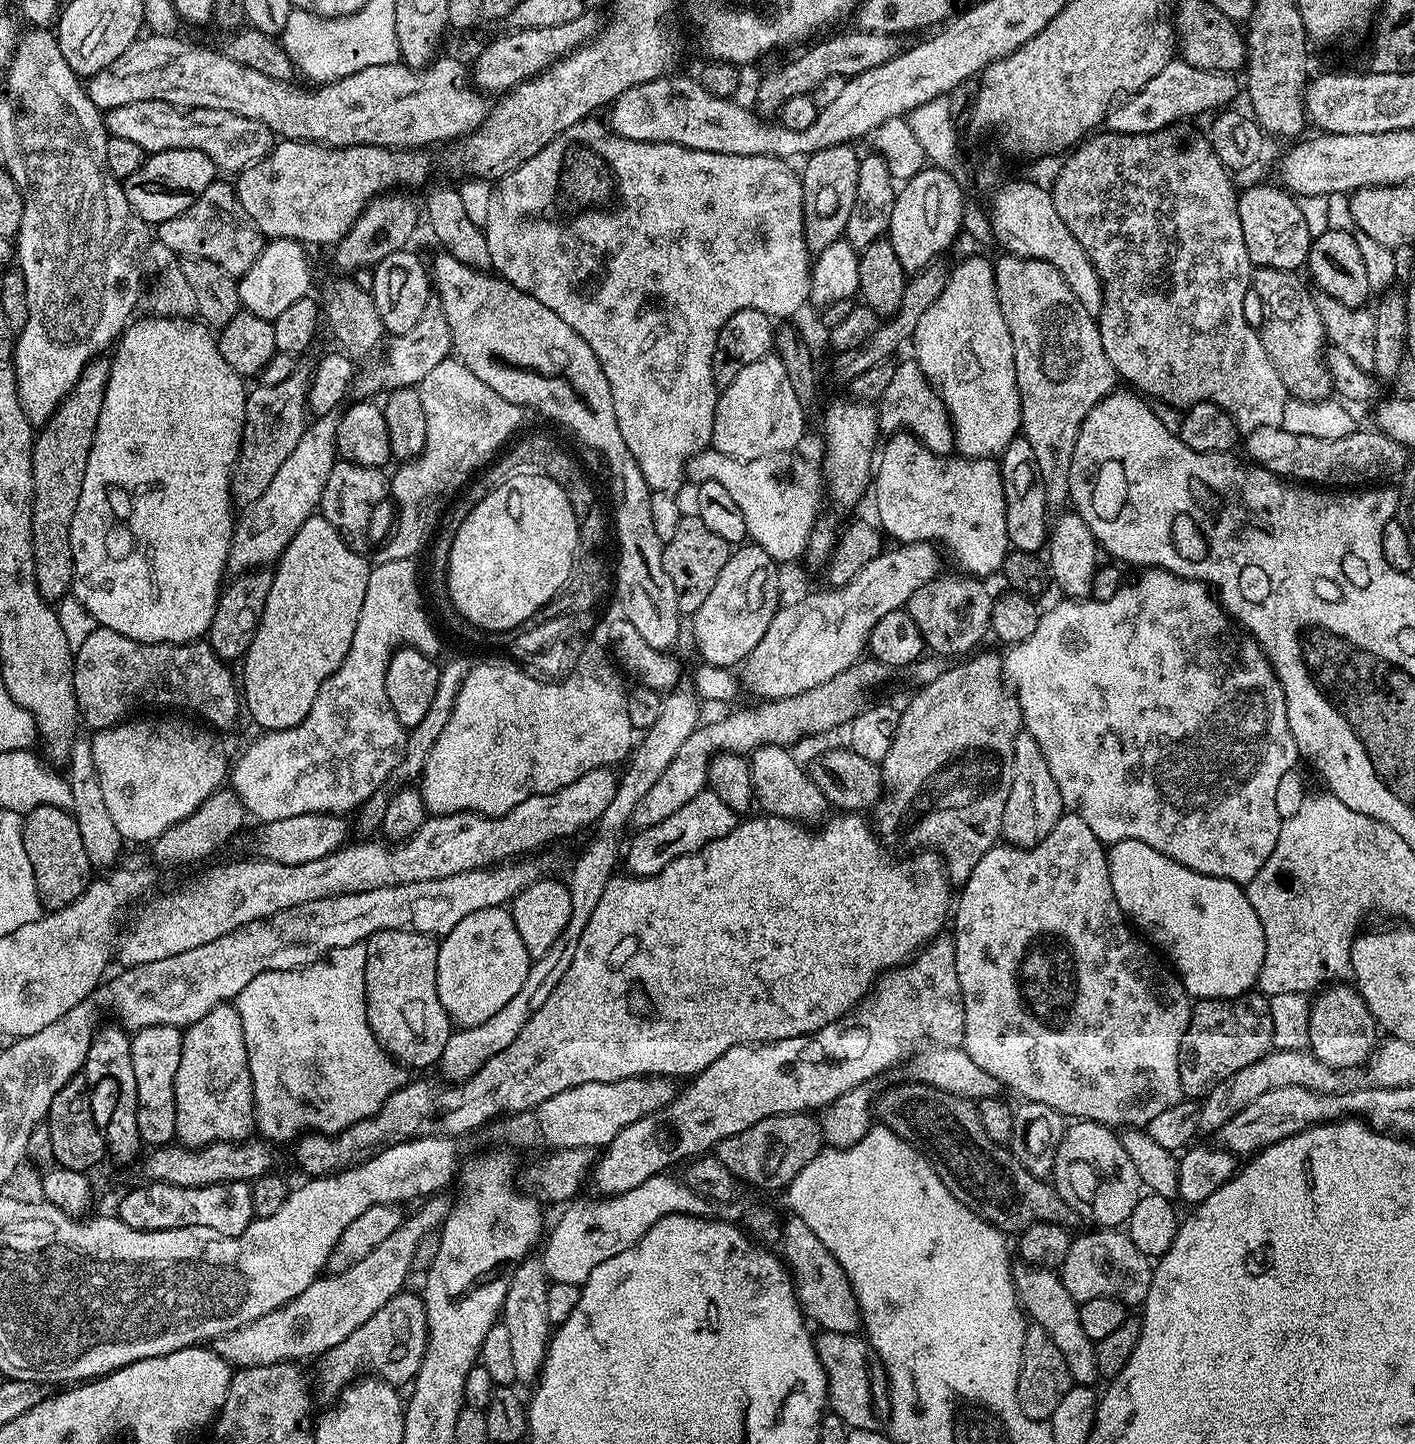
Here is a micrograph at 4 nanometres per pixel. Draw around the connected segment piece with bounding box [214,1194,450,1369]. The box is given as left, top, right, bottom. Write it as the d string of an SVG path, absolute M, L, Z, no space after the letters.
M433 1194L419 1205L413 1216L409 1215L362 1262L350 1266L345 1272L321 1275L298 1298L284 1304L278 1310L250 1322L245 1328L234 1330L215 1341L214 1351L233 1369L250 1366L266 1366L267 1364L286 1364L304 1362L307 1356L319 1358L329 1352L338 1342L346 1342L358 1326L362 1326L390 1298L394 1298L405 1287L408 1271L413 1271L414 1250L418 1250L418 1242L422 1242L425 1234L432 1234L443 1225L448 1217L449 1197L444 1194Z

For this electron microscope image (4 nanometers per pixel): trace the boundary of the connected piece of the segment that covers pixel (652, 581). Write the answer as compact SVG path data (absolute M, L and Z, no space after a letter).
M441 251L441 256L430 264L430 284L434 289L435 299L444 312L446 322L450 326L452 347L455 355L466 367L490 390L502 394L510 402L537 408L545 412L556 424L569 428L588 448L593 448L600 456L608 459L608 480L612 483L612 508L614 532L620 543L620 561L616 564L616 592L620 595L620 604L624 607L623 619L632 623L634 630L646 638L651 648L671 649L671 644L680 636L680 619L682 613L676 601L674 582L670 582L670 574L666 574L664 565L664 544L654 530L654 518L650 518L650 498L652 489L648 487L646 478L642 478L642 470L638 470L638 462L634 454L630 454L630 446L622 442L622 430L618 430L618 417L614 414L614 398L610 398L610 382L606 382L606 374L602 374L602 366L586 346L586 342L577 332L570 330L562 318L550 306L542 306L538 298L518 290L499 274L488 270L477 270L458 262L448 251Z

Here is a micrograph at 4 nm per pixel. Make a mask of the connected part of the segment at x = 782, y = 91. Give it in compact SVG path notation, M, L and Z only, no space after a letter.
M855 30L856 32L842 32L828 38L800 56L792 59L789 64L781 66L777 72L764 76L756 88L756 104L754 108L761 117L771 117L790 98L803 96L809 90L816 88L826 78L847 73L849 70L863 70L873 68L888 61L895 55L898 45L893 35L885 33Z

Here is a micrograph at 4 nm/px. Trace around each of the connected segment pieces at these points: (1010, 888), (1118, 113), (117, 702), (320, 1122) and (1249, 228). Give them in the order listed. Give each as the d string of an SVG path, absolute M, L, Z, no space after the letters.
M1065 811L1064 815L1058 818L1054 830L1050 830L1050 834L1046 834L1046 838L1042 838L1042 842L1038 842L1033 848L1013 848L1007 842L997 843L996 847L986 854L982 854L982 858L974 866L970 878L962 885L959 892L960 901L957 904L955 901L954 904L954 920L956 916L957 924L954 943L956 945L956 977L960 983L960 993L964 1003L964 1042L962 1047L964 1051L970 1054L970 1058L974 1058L974 1062L978 1062L978 1066L982 1066L982 1070L986 1070L986 1074L996 1077L1005 1089L1013 1088L1018 1095L1024 1096L1020 1098L1025 1101L1042 1102L1042 1106L1050 1106L1065 1118L1071 1118L1073 1121L1093 1120L1096 1124L1107 1124L1113 1130L1144 1128L1158 1114L1162 1114L1162 1110L1170 1110L1170 1106L1174 1106L1180 1101L1182 1093L1180 1091L1180 1075L1178 1074L1178 1054L1180 1053L1180 1043L1184 1037L1184 1031L1190 1022L1193 1001L1175 971L1126 923L1125 914L1114 898L1114 886L1110 886L1110 870L1108 869L1108 854L1105 845L1101 844L1100 839L1092 833L1090 826L1086 826L1086 822L1082 822L1082 818L1078 818L1078 814Z
M1174 58L1154 78L1146 82L1139 92L1133 92L1121 99L1106 117L1109 132L1126 134L1144 134L1146 132L1165 131L1175 120L1183 116L1200 116L1203 112L1223 109L1236 96L1235 75L1227 72L1207 72L1201 68L1191 68L1183 58Z
M97 626L94 634L90 634L90 638L86 638L86 642L82 642L82 646L78 646L74 650L72 658L72 681L74 682L74 694L76 695L76 710L81 721L84 720L92 727L92 730L102 728L112 728L114 725L121 723L133 715L135 708L140 708L143 704L152 704L157 700L160 704L173 704L176 708L189 708L192 712L197 712L201 716L201 721L207 722L213 729L228 728L236 720L236 711L241 711L242 700L238 695L238 680L232 677L232 672L227 663L214 654L214 650L206 642L193 642L191 644L143 644L137 640L126 638L122 634L118 634L109 628L101 628Z
M355 944L345 948L335 948L327 956L307 965L289 968L285 972L262 972L255 976L235 998L234 1007L242 1018L242 1030L246 1038L246 1054L248 1055L248 1069L252 1075L252 1102L254 1105L254 1122L263 1139L295 1141L304 1133L335 1134L354 1126L364 1119L360 1112L373 1115L386 1102L384 1090L394 1086L402 1087L406 1083L406 1072L401 1065L389 1056L388 1052L376 1041L376 1035L370 1030L366 1018L366 1004L364 1002L364 971L366 970L367 947L364 944Z
M1256 184L1239 193L1236 205L1242 222L1242 238L1246 238L1246 250L1256 268L1296 272L1307 265L1308 248L1314 238L1293 193L1272 184Z

